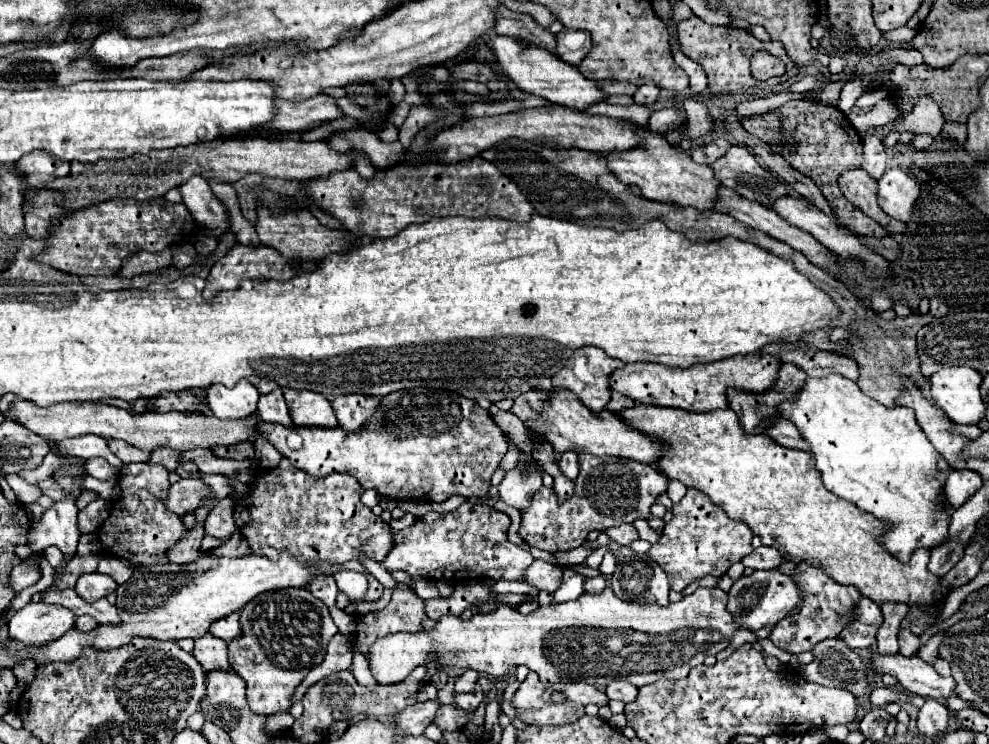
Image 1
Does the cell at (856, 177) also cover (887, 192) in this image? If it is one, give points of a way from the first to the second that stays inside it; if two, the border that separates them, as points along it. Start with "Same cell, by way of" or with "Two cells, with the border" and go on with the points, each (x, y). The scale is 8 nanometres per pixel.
Two cells, with the border (878, 181), (878, 205), (880, 205), (880, 207), (885, 212), (887, 212), (889, 216), (892, 216), (893, 218), (900, 220), (902, 223), (906, 223)

